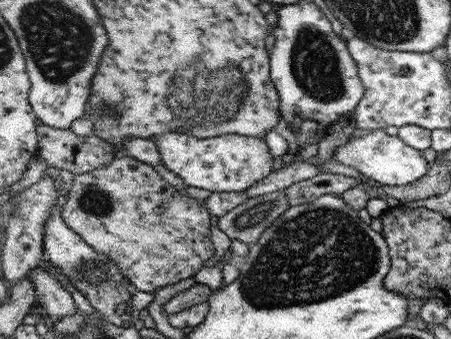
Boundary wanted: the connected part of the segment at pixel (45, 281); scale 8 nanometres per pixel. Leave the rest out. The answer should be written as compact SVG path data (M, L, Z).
M39 266L33 269L30 280L35 288L36 303L45 309L47 316L57 321L77 311L71 293L63 288L62 283L47 273L45 269Z

